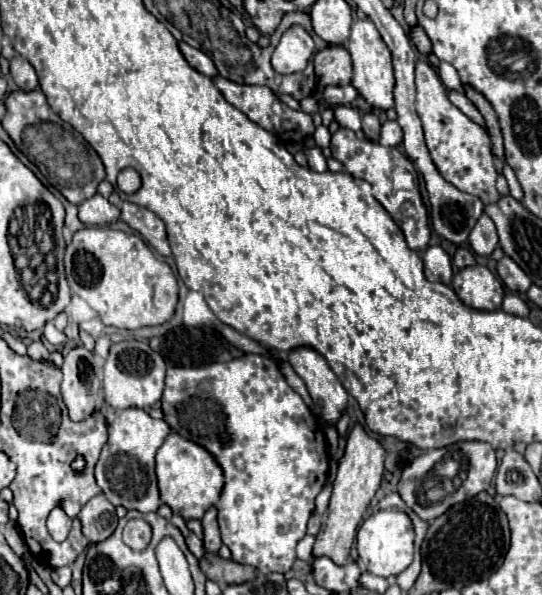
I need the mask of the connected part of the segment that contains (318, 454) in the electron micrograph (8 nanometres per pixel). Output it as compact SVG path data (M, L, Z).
M244 354L244 356L234 358L230 362L213 362L212 364L194 367L173 365L166 372L166 388L164 388L164 396L162 396L162 412L164 412L164 420L170 424L170 428L174 432L178 432L180 436L184 436L184 438L204 446L208 452L212 452L214 458L218 460L218 464L224 470L226 484L224 484L224 490L222 490L222 496L220 496L216 508L218 508L218 524L220 524L222 542L232 550L232 558L236 562L240 562L240 564L250 564L250 566L258 568L262 574L272 574L272 572L286 574L292 568L294 560L296 560L296 544L306 534L306 522L308 522L310 514L314 512L314 498L316 498L316 494L322 490L322 486L326 482L328 454L326 454L326 438L324 438L324 432L322 432L320 424L312 416L310 408L304 404L300 394L294 392L288 386L288 382L280 374L276 362L270 356L264 356L264 354Z

